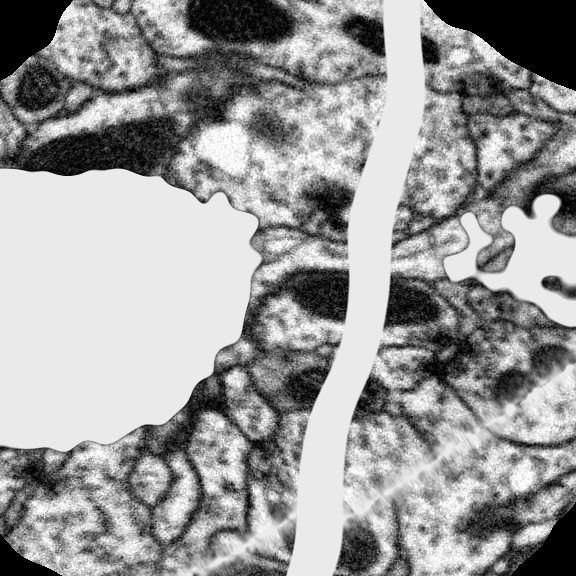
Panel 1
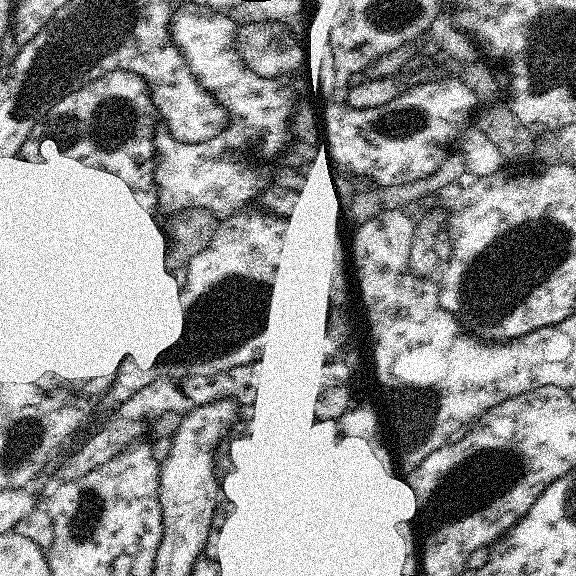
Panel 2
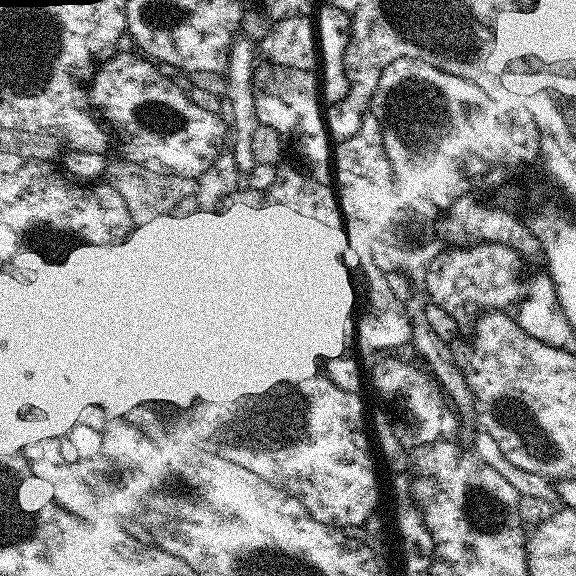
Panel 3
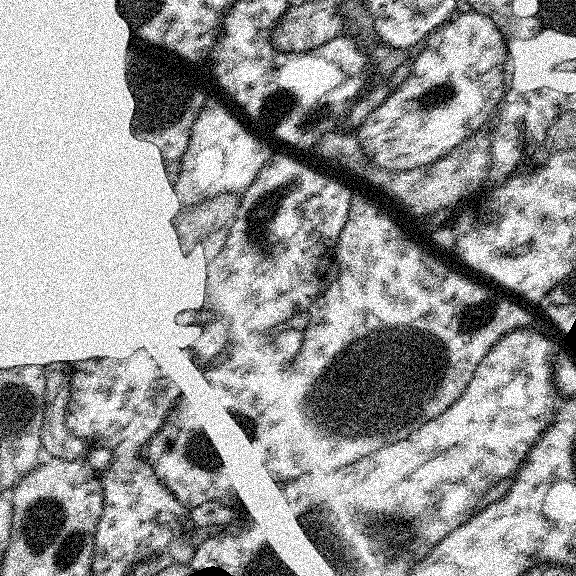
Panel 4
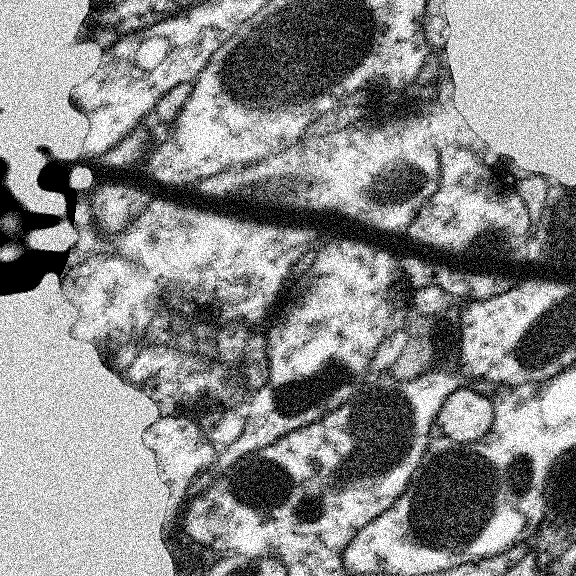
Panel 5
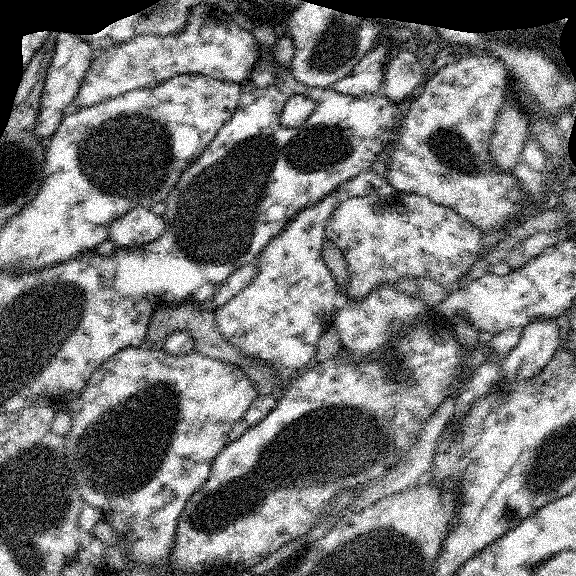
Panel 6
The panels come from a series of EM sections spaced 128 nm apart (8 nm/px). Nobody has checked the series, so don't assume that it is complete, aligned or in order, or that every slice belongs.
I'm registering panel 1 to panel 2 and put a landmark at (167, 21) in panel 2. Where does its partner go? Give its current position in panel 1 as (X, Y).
(193, 548)

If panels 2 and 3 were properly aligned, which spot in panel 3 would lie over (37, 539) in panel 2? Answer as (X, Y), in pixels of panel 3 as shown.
(526, 502)

